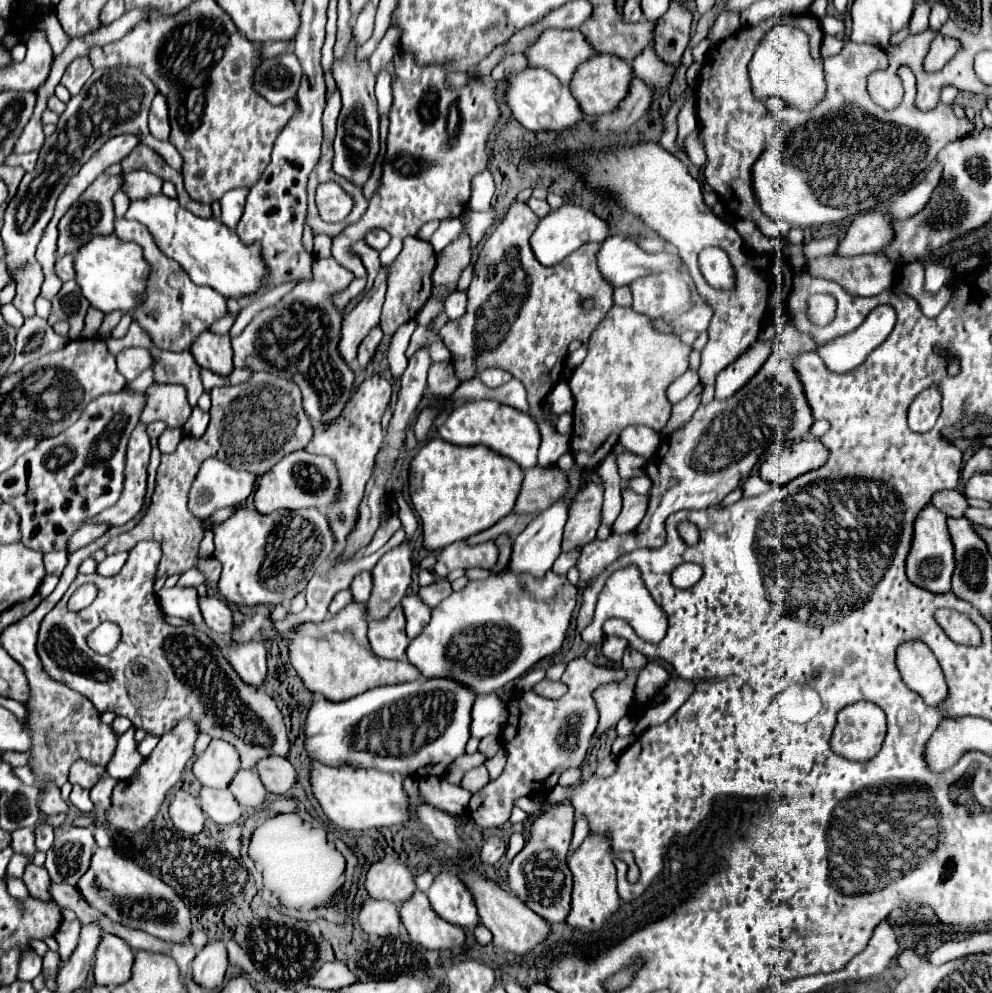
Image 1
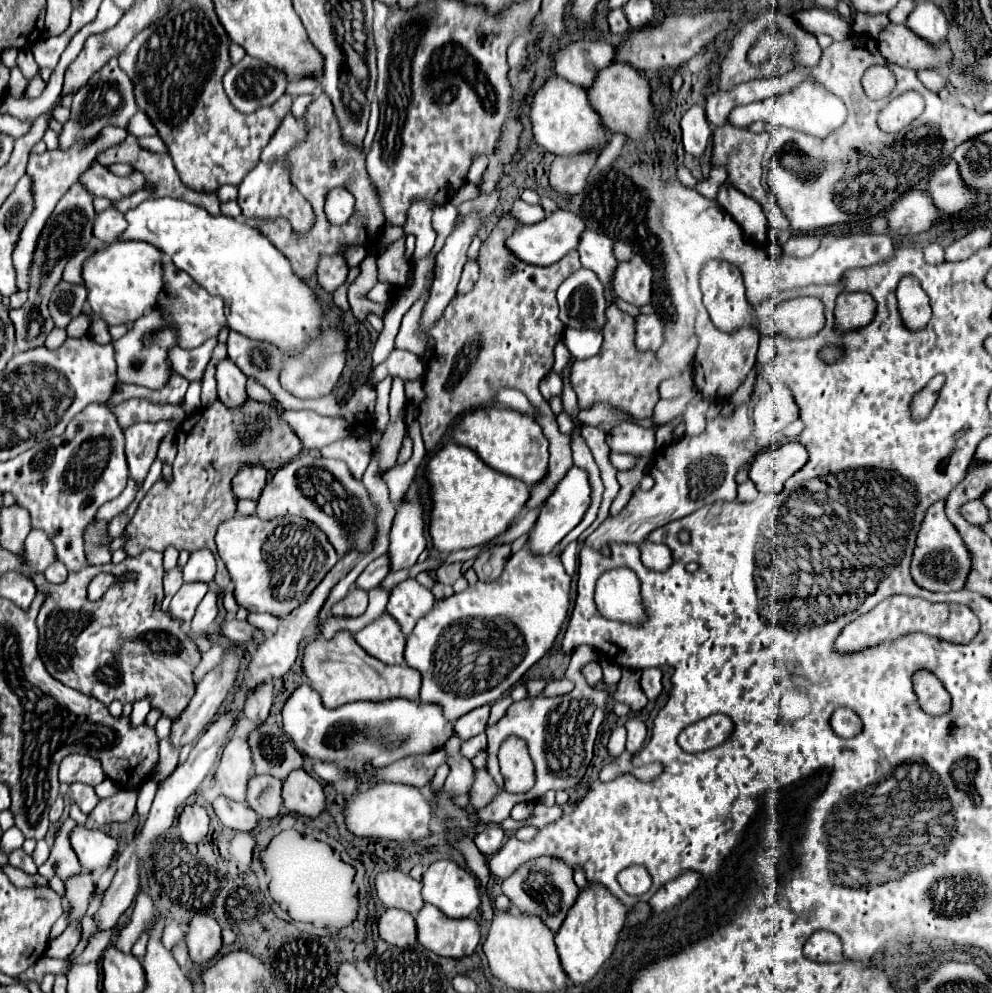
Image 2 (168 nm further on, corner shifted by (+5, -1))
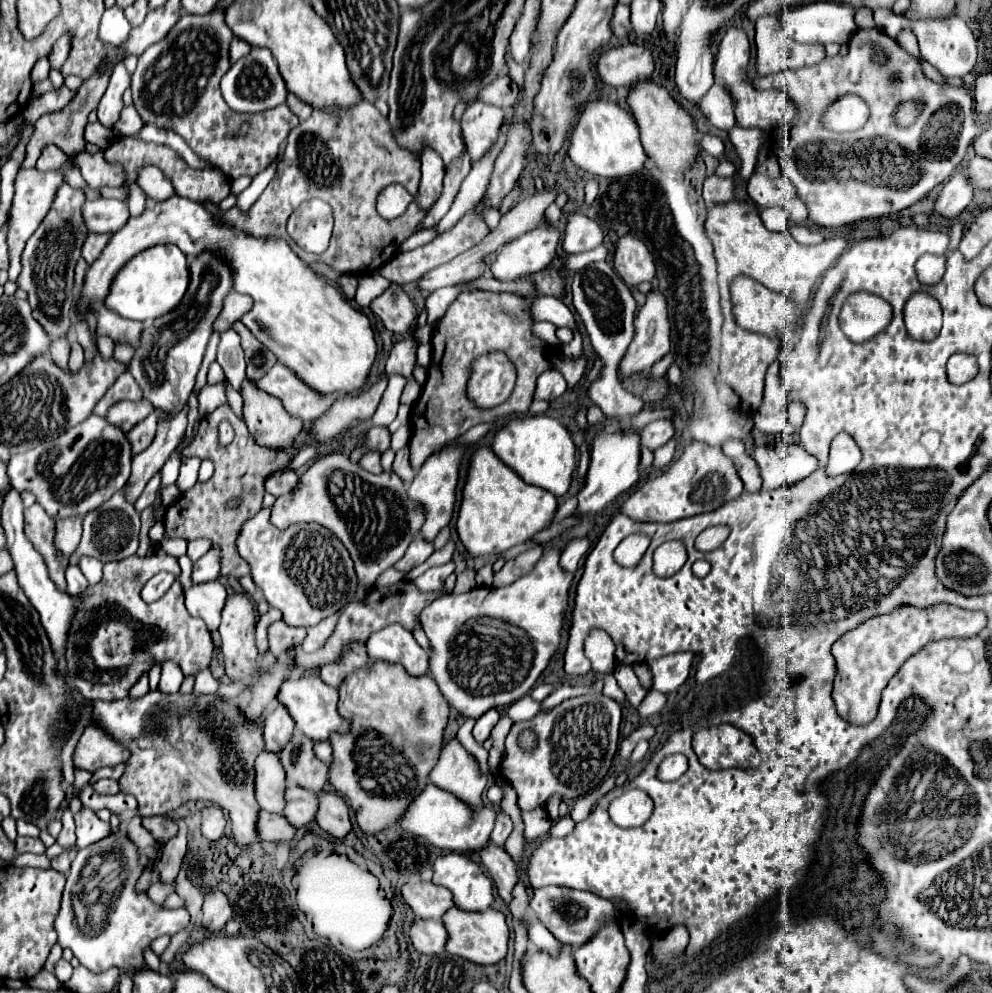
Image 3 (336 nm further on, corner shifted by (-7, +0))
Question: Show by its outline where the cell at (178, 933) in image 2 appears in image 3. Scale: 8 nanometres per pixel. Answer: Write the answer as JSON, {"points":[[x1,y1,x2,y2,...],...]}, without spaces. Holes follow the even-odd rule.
{"points":[[112,831,102,841,96,841,84,849,78,849,72,867,68,871,68,881,62,893,62,903,54,919,54,927,58,933,58,943,62,947,70,947,74,957,94,973,106,971,110,967,118,968,122,973,134,973,144,967,144,949,160,935,174,935,190,925,190,913,180,909,166,909,154,903,146,891,138,893,136,883,142,875,144,867,138,861,138,847,128,839,124,831]]}

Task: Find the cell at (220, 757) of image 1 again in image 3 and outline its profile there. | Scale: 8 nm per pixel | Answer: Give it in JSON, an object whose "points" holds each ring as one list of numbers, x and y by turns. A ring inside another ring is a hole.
{"points":[[262,751,256,759,256,799,268,813,284,811,286,773,276,753]]}

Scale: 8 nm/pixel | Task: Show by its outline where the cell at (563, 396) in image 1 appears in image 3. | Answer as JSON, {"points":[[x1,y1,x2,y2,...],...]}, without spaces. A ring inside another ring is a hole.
{"points":[[548,369,544,371,538,381,536,381,536,391,534,391,534,399,544,399,544,401,552,401,558,399,560,395,564,395,564,391,568,389,566,379,562,377,560,371,556,369]]}

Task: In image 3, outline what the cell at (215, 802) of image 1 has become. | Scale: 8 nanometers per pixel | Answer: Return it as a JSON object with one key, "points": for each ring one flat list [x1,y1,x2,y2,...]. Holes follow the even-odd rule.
{"points":[[260,811,260,839,272,843,288,843,296,835,296,829,288,823,284,815,274,815]]}

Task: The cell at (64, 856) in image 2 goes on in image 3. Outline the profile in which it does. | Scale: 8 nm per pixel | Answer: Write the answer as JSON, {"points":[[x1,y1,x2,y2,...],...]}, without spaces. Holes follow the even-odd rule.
{"points":[[20,853,18,857,12,859,14,867,50,867,50,859,46,855,34,855,34,853]]}

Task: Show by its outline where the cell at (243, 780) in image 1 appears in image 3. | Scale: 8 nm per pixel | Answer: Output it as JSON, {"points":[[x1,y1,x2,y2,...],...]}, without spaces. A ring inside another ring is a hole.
{"points":[[288,787,286,789,286,809,284,815,292,825,306,827,310,821,316,819,318,813,318,797,316,793,308,793,300,787]]}

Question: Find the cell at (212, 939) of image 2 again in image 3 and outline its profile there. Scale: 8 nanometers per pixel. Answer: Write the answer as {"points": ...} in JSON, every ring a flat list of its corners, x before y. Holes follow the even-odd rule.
{"points":[[212,891,206,899,204,899,204,905,202,905,202,925,208,929,208,931,220,931,224,929,226,921,230,919,232,915,232,907,228,903,228,897,220,891]]}

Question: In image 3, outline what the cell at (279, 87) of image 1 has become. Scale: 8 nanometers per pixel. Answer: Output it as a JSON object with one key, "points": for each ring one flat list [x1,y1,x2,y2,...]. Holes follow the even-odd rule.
{"points":[[252,47,252,51,246,57,238,59,228,69,228,73,222,77,220,89,222,89,224,101,236,113,258,113,258,111,276,107,276,105,284,103,286,95,288,95,284,79,278,73,278,65,276,65,272,53,262,47]]}

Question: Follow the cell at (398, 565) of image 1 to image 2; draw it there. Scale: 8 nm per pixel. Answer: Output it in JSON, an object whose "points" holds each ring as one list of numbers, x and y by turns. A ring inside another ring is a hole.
{"points":[[418,500,402,502,402,508,398,508,392,532,390,532,390,572,410,568,416,558,426,548,426,536,424,536,424,520,422,520,422,504]]}

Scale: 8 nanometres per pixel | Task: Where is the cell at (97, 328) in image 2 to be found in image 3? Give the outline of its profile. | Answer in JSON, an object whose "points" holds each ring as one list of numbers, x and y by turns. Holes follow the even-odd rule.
{"points":[[99,336,96,340,98,350,102,357,106,360,113,356,115,344,109,337]]}

